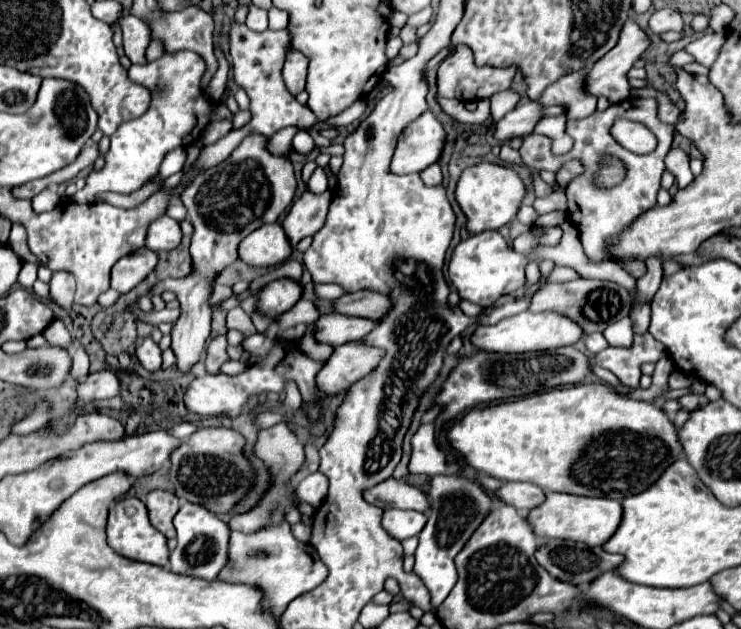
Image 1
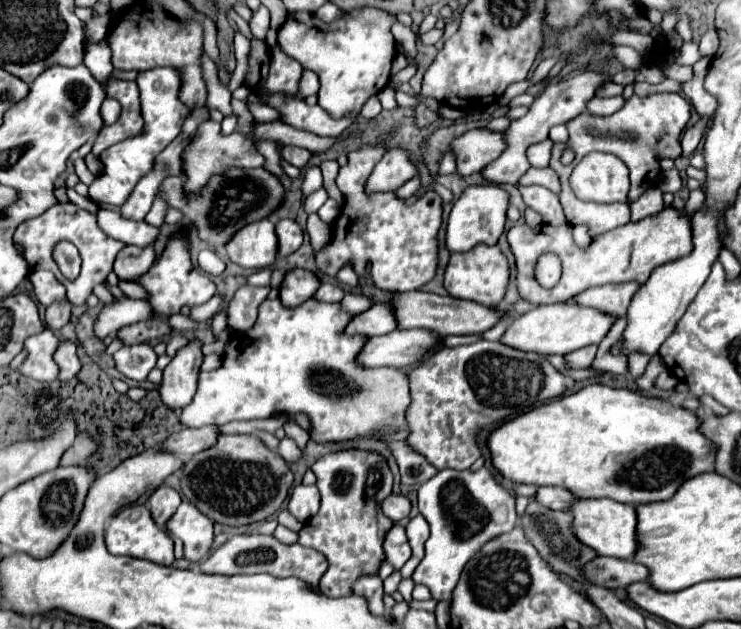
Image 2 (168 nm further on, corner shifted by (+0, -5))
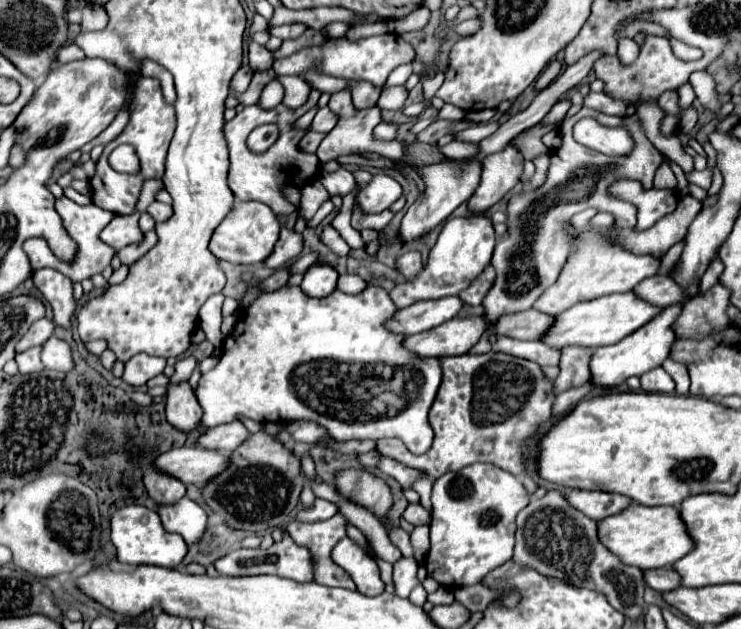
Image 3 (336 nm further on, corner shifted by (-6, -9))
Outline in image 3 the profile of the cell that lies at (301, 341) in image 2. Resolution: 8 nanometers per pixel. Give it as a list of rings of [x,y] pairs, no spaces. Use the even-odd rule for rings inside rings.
[[[369,284],[361,294],[357,296],[349,296],[349,294],[343,294],[339,290],[335,290],[333,294],[329,294],[327,298],[309,298],[301,292],[299,286],[293,286],[293,288],[279,288],[275,292],[269,292],[269,294],[261,294],[243,314],[241,318],[237,320],[233,332],[225,338],[223,342],[223,354],[221,354],[221,360],[219,364],[201,376],[199,380],[199,386],[197,386],[197,400],[203,408],[203,418],[199,422],[201,428],[211,428],[211,426],[217,426],[217,424],[225,424],[225,422],[233,422],[237,420],[239,416],[245,416],[245,418],[251,418],[255,422],[261,422],[261,424],[267,424],[267,422],[277,422],[277,424],[283,424],[285,420],[315,420],[319,422],[321,426],[325,426],[329,430],[329,434],[335,438],[335,440],[365,440],[365,438],[371,438],[371,440],[379,440],[379,438],[401,438],[407,448],[413,452],[413,454],[425,454],[429,448],[431,448],[431,442],[433,442],[433,432],[431,432],[431,426],[429,426],[429,420],[427,420],[427,414],[429,414],[429,408],[435,400],[435,394],[437,394],[437,388],[441,384],[441,368],[439,368],[439,362],[437,358],[419,358],[407,350],[401,348],[401,342],[405,336],[401,334],[391,334],[383,328],[383,322],[387,318],[391,318],[395,314],[397,306],[391,302],[387,290],[383,290],[381,286],[377,284]]]

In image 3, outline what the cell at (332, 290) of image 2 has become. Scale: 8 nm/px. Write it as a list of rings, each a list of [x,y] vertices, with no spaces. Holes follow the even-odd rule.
[[[345,274],[345,276],[339,276],[337,288],[343,290],[345,294],[359,294],[365,288],[365,280],[361,280],[355,274]]]

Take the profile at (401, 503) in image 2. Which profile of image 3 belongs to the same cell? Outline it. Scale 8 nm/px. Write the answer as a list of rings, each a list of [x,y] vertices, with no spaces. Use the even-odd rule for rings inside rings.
[[[409,504],[403,512],[403,518],[413,526],[421,526],[429,522],[429,512],[421,504]]]

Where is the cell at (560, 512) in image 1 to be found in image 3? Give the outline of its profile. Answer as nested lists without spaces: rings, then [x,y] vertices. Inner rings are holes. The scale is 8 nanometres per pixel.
[[[631,504],[619,514],[613,514],[605,520],[597,522],[599,528],[599,540],[621,558],[621,562],[627,562],[629,566],[637,566],[641,570],[653,570],[671,566],[671,562],[677,562],[681,556],[685,556],[693,546],[685,524],[679,518],[677,508],[667,506],[639,506]]]

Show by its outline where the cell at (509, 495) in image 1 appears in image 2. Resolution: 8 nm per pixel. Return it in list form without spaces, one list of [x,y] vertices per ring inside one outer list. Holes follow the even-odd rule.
[[[543,486],[537,490],[535,500],[543,506],[549,506],[551,510],[569,510],[569,506],[573,506],[579,498],[561,486]]]

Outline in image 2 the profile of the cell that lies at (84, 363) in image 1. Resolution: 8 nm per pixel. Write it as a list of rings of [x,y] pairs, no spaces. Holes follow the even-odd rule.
[[[61,340],[55,354],[53,354],[53,360],[59,366],[59,380],[61,382],[67,382],[69,378],[73,378],[81,370],[81,362],[79,362],[75,350],[77,350],[75,342]]]

